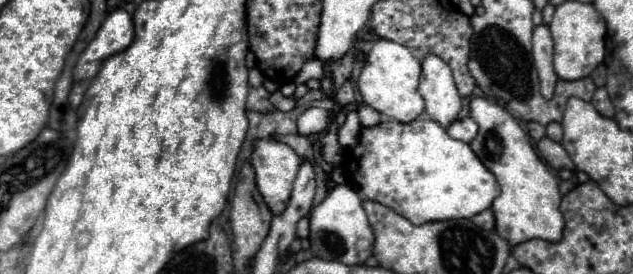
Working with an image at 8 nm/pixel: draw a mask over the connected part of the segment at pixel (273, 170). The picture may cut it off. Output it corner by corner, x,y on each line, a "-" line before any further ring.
257,140
251,154
257,188
273,214
281,214
291,198
293,180
299,172
299,156
279,140

